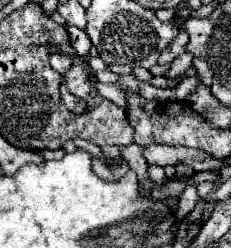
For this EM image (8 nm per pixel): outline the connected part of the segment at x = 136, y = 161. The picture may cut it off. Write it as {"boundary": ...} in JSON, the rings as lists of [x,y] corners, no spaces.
{"boundary":[[[136,143],[129,144],[128,146],[121,146],[121,156],[128,163],[130,168],[138,175],[138,180],[141,185],[151,183],[148,178],[148,163],[143,156],[142,149]]]}

